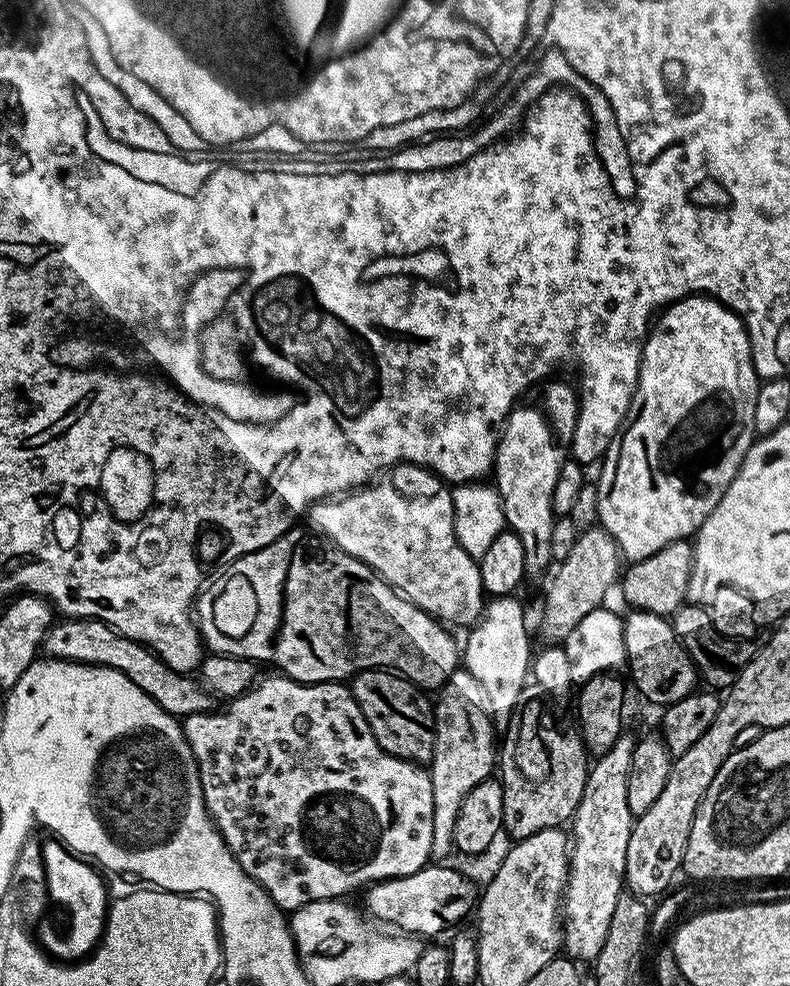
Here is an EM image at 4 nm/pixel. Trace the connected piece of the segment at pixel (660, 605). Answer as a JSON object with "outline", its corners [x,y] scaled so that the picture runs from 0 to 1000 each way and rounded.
{"outline":[[[871,548],[848,550],[848,554],[838,554],[833,562],[823,562],[823,566],[799,569],[789,577],[782,589],[782,600],[790,603],[796,618],[808,621],[833,623],[842,627],[865,617],[871,609],[873,594],[873,578],[878,570],[877,553]]]}

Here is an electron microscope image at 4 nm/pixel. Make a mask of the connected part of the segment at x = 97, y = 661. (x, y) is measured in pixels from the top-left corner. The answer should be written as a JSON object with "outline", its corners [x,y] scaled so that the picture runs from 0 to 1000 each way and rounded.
{"outline":[[[81,627],[67,632],[56,645],[53,661],[57,666],[67,669],[95,669],[97,673],[119,673],[128,677],[149,680],[159,684],[159,688],[165,688],[170,696],[190,704],[190,708],[195,708],[195,712],[200,712],[205,720],[224,728],[270,721],[271,707],[256,696],[252,689],[230,682],[222,682],[192,660],[189,654],[177,653],[172,649],[166,649],[163,645],[156,645],[133,629]]]}

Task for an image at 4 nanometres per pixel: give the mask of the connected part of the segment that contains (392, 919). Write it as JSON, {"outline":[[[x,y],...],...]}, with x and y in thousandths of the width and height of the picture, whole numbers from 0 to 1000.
{"outline":[[[543,875],[534,882],[497,892],[478,892],[459,906],[465,928],[486,939],[515,945],[528,951],[552,949],[561,941],[577,937],[605,916],[605,901],[586,883]]]}

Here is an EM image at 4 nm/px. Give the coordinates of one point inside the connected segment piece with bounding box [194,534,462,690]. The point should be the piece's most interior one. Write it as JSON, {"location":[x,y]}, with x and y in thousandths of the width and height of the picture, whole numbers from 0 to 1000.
{"location":[434,627]}

